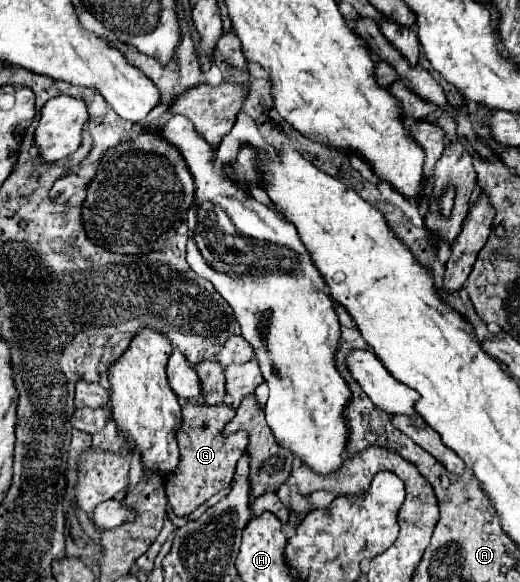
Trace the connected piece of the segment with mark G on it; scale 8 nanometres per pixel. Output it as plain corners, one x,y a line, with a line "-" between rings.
186,402
182,406
182,426
178,430
178,446
182,460
178,468
164,478
166,498
176,516
192,514
198,506
202,506
220,490
228,488
228,484
232,482
236,462
242,458
248,444
246,432
234,432
230,436
222,434
224,426
232,420
232,416
234,410
228,408
226,404
208,406

